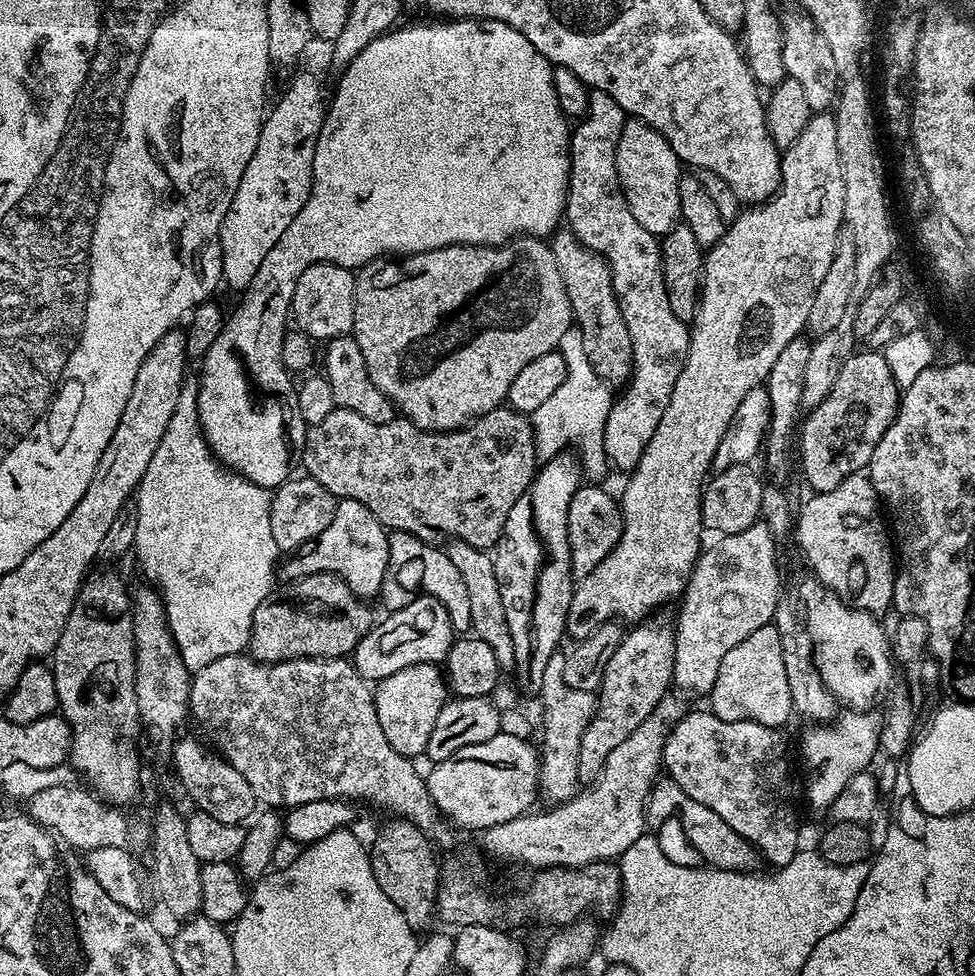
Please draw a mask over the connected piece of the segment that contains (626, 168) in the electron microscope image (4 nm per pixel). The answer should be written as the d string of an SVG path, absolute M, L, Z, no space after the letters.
M625 119L620 135L620 170L623 183L645 224L657 234L667 234L677 223L680 210L680 156L656 128L644 120Z

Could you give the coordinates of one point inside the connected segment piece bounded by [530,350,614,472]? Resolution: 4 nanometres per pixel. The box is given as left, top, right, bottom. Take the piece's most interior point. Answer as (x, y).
(577, 413)

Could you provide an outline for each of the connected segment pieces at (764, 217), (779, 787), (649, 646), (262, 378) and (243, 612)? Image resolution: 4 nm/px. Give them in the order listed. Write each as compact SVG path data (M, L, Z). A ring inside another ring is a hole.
M817 111L815 115L813 115L810 123L807 124L804 129L802 129L799 136L797 136L796 139L788 145L786 151L783 153L782 183L780 185L780 189L776 191L776 195L771 196L770 199L764 201L763 204L757 204L755 206L749 207L747 210L744 210L748 212L742 213L741 216L733 222L733 224L731 221L731 224L725 229L724 235L721 236L719 242L717 244L711 245L711 247L707 249L706 255L704 257L704 274L702 277L702 287L700 289L700 295L698 297L698 303L696 306L696 311L694 313L696 325L693 323L690 328L688 353L686 354L686 358L684 359L684 365L682 366L682 370L680 371L680 377L678 378L678 382L674 386L674 390L670 394L670 402L668 403L668 405L666 406L666 410L662 414L662 418L660 419L660 422L658 424L658 430L654 432L654 438L652 438L646 446L646 450L640 456L640 460L636 463L636 467L631 469L629 476L632 477L629 478L628 485L626 485L624 488L624 500L622 496L622 531L620 533L619 542L615 544L615 546L612 548L612 552L609 554L609 556L605 556L604 561L602 561L602 563L596 565L596 567L593 568L591 572L587 573L587 575L585 575L583 579L581 579L584 581L582 581L581 584L577 586L576 593L574 593L572 596L572 601L570 601L569 604L567 602L566 604L566 624L569 629L584 628L583 630L591 630L593 628L597 628L597 626L599 626L600 624L606 624L615 621L617 618L620 618L616 616L625 616L626 619L632 620L631 622L643 621L645 618L651 617L648 615L650 615L651 612L655 610L655 608L662 607L663 604L667 602L667 600L672 600L675 598L675 596L677 599L677 597L679 597L681 593L683 593L684 589L688 587L688 582L692 575L692 569L696 567L696 559L700 557L702 551L702 543L700 544L700 532L703 533L705 531L702 497L706 491L706 481L709 479L710 473L712 472L712 463L714 462L714 454L718 450L718 444L722 442L722 438L726 434L726 430L730 427L730 425L732 425L732 420L736 416L738 406L742 406L742 398L746 398L746 394L748 394L752 388L757 387L757 385L762 382L760 380L764 379L765 381L771 375L774 362L778 362L778 354L782 354L782 350L786 350L786 345L790 342L790 338L794 338L795 336L801 335L801 333L805 331L806 325L808 323L808 315L810 314L810 306L814 306L814 294L818 294L818 286L822 282L822 278L826 278L826 270L830 270L830 262L834 262L836 245L841 243L842 240L842 236L840 236L840 228L842 232L842 229L845 227L844 207L846 206L846 182L844 181L844 171L842 170L842 162L840 161L840 150L838 148L838 126L836 125L836 119L837 117L833 115L832 112L830 114L828 112Z
M710 710L689 711L670 730L668 741L664 744L663 765L674 774L674 779L682 791L690 798L706 806L726 811L726 819L734 830L757 848L761 857L772 866L789 864L800 844L800 824L796 821L796 780L792 777L792 756L788 753L788 740L780 728L771 728L753 720L726 722Z
M640 622L635 625L633 632L629 631L624 639L620 641L619 646L614 650L614 654L608 659L606 670L602 673L604 685L598 689L598 699L596 702L596 711L593 714L592 721L582 736L582 742L579 746L579 764L577 781L584 786L595 784L598 777L601 776L602 766L614 750L614 746L619 746L642 726L649 714L660 704L662 697L669 695L672 684L672 676L676 672L676 633L673 625L668 624L648 624L652 622Z
M436 18L433 24L408 24L405 28L396 26L374 38L370 46L366 46L355 59L349 61L336 97L333 100L331 97L326 108L324 130L316 147L312 193L302 210L298 210L290 226L286 226L282 238L278 238L270 254L262 258L254 278L241 295L245 296L241 298L240 305L233 310L232 317L229 315L226 320L227 335L236 343L236 351L239 352L249 377L257 385L260 383L268 394L280 397L292 388L292 376L283 358L284 336L290 328L288 311L292 308L292 299L297 299L297 284L302 273L311 264L335 261L344 252L342 258L347 265L363 266L385 254L425 252L427 248L444 248L448 244L497 244L521 234L548 238L557 231L556 223L560 216L562 220L565 215L570 189L570 127L568 128L568 120L564 117L565 105L562 103L561 93L556 90L554 64L532 45L532 40L526 33L519 32L515 26L517 27L515 23L504 18Z
M196 378L185 379L182 390L178 394L178 406L174 406L174 414L170 418L170 426L166 426L166 434L162 434L162 442L158 442L158 450L154 450L154 458L150 458L150 466L146 466L146 474L140 480L138 500L138 528L135 547L140 548L140 560L144 572L153 580L151 583L158 589L163 601L164 609L168 615L168 628L180 647L180 656L184 665L191 673L201 672L210 662L223 656L234 656L243 653L249 647L252 638L252 623L254 612L258 606L273 595L272 583L276 580L276 532L274 527L274 513L272 511L273 493L267 487L249 479L247 475L239 476L228 468L220 468L218 461L212 457L208 449L208 437L201 427L200 416L200 381Z

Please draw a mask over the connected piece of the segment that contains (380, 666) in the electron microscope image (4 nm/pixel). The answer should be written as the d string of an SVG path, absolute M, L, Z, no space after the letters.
M416 594L409 600L412 601L402 605L397 612L390 613L381 624L379 621L372 631L367 632L358 642L354 663L365 680L385 680L407 664L419 664L432 658L436 648L443 649L453 643L453 617L443 601L429 594Z

